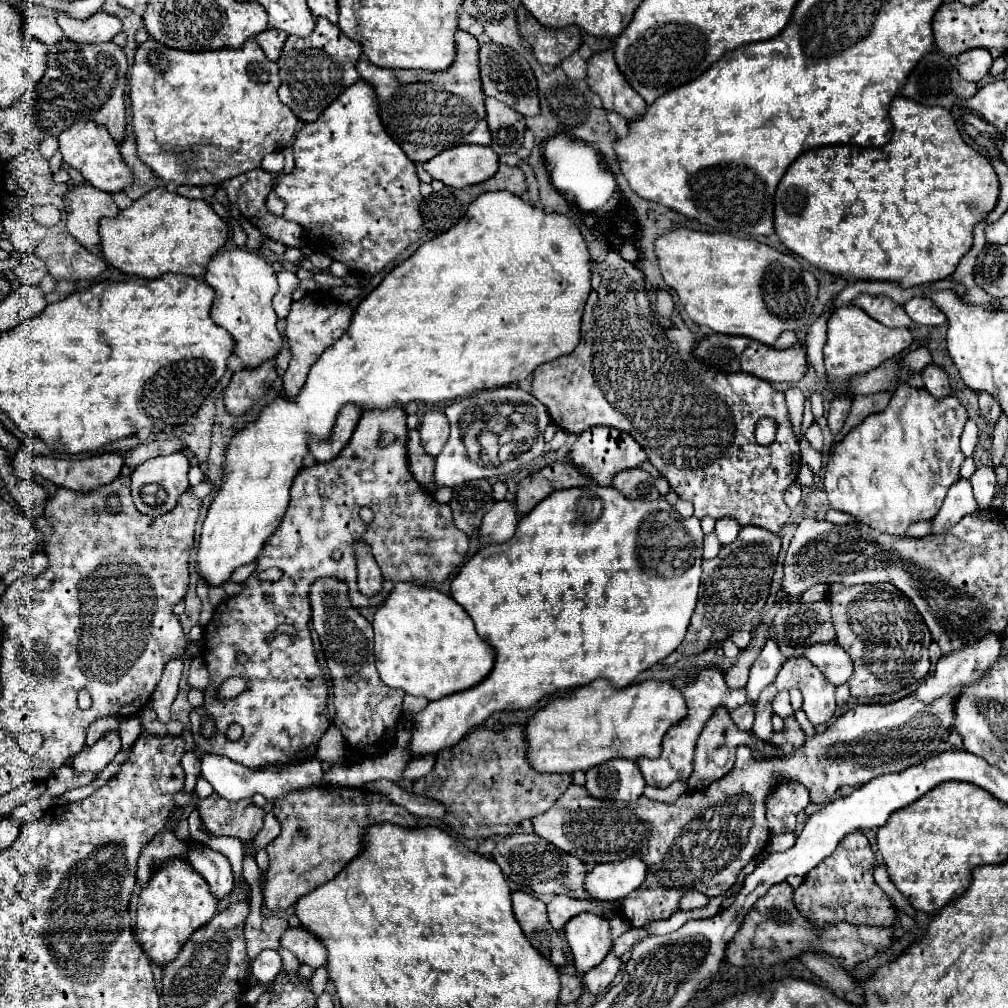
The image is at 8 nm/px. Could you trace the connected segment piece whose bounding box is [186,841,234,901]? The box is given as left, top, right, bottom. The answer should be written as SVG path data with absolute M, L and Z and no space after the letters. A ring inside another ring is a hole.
M190 841L186 845L188 845L188 861L208 881L210 893L218 901L228 899L234 889L234 877L226 855L206 845L192 845Z

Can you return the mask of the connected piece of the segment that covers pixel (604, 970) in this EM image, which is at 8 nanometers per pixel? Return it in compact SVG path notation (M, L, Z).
M610 951L598 967L584 973L584 977L582 977L584 989L592 995L600 995L614 981L618 969L620 969L620 959L614 955L614 951Z

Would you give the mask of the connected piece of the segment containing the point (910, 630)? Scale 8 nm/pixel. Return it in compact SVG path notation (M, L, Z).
M890 583L852 585L848 589L834 585L828 593L828 603L836 641L854 661L854 675L848 681L852 697L890 695L926 677L932 635L914 603L902 591Z

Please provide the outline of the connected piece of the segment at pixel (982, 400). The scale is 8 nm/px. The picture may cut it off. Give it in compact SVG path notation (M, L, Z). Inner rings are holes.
M980 391L978 393L978 403L980 403L980 415L990 421L990 423L996 423L998 417L1000 417L1000 403L986 391Z

